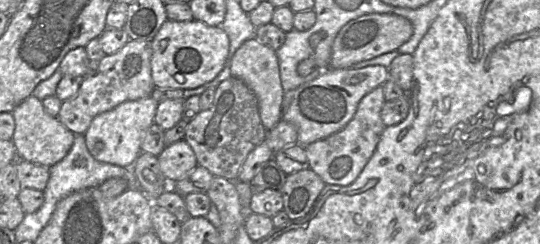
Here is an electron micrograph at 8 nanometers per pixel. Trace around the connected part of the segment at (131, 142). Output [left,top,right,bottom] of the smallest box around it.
[84,97,158,167]

